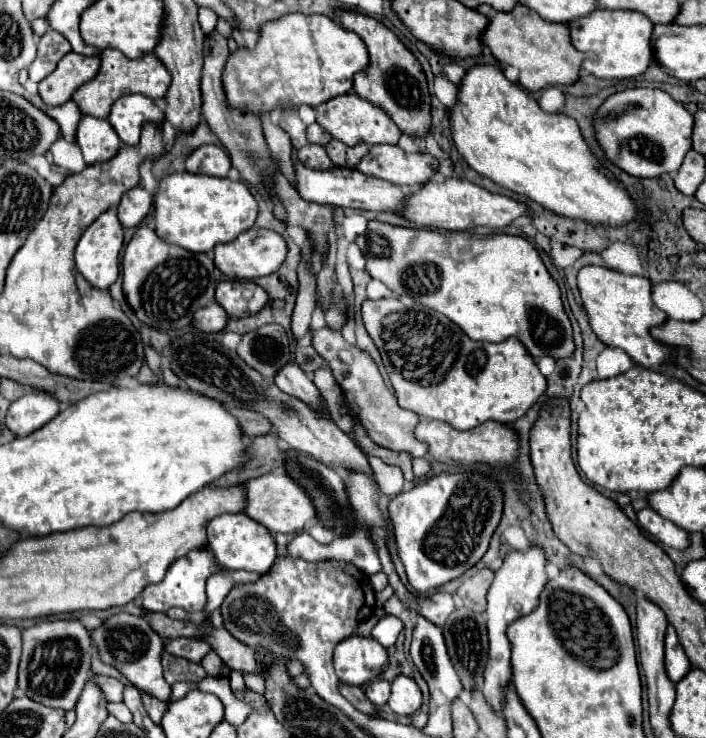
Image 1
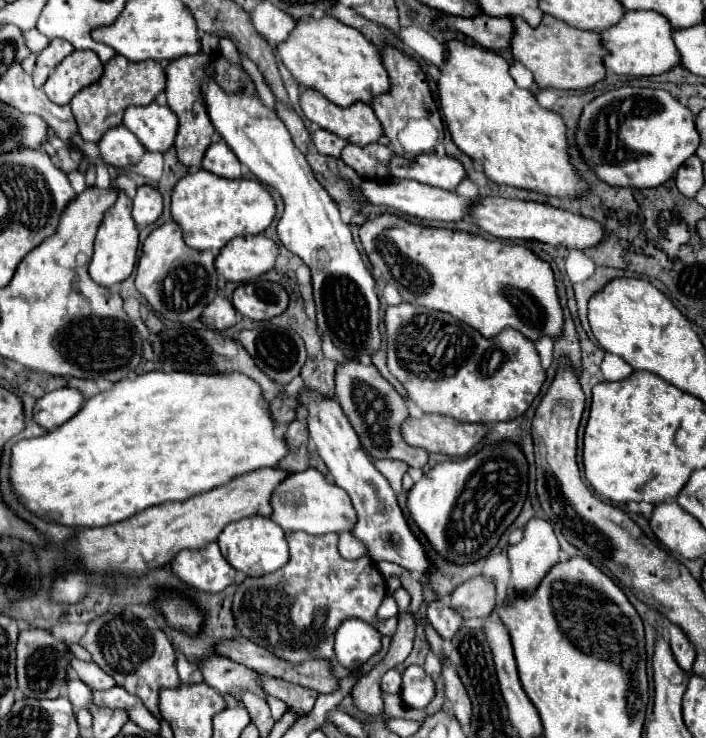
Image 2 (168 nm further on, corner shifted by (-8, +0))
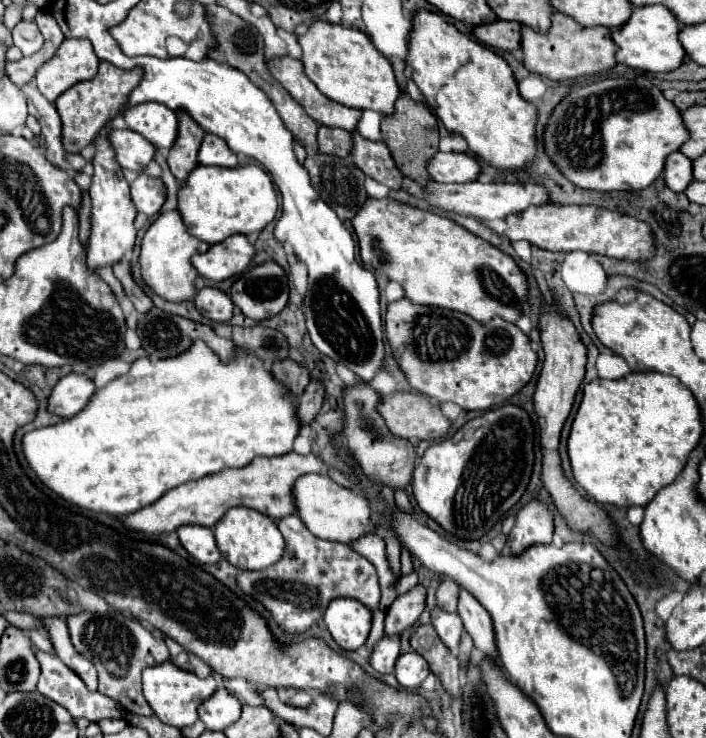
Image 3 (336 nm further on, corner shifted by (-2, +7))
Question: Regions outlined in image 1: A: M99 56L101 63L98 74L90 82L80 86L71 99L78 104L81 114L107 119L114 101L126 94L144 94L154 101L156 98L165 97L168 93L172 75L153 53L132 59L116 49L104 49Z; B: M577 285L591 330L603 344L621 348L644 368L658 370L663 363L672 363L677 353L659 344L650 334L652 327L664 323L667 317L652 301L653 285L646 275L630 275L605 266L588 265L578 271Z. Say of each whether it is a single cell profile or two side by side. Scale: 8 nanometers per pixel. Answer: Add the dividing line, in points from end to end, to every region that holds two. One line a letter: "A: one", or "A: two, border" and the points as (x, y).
A: one
B: one

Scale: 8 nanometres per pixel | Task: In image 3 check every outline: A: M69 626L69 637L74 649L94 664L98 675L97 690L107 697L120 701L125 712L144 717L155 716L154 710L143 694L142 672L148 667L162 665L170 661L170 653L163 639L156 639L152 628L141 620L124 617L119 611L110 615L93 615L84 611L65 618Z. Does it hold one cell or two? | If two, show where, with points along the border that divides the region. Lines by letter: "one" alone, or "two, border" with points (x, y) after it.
A: one

